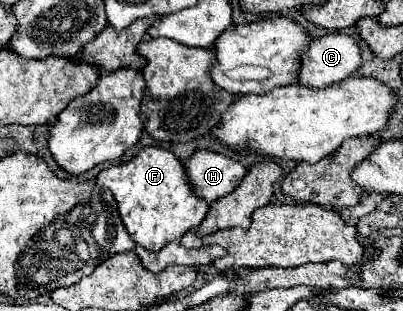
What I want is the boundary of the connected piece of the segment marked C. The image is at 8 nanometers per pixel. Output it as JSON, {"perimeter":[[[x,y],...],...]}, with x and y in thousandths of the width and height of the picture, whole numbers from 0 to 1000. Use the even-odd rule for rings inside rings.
{"perimeter":[[[816,106],[792,125],[777,125],[762,164],[752,164],[747,209],[742,209],[747,228],[737,235],[737,267],[767,286],[797,286],[797,280],[861,254],[871,235],[886,228],[891,209],[896,209],[896,170],[891,170],[891,145],[881,138],[881,125],[851,106]]]}

